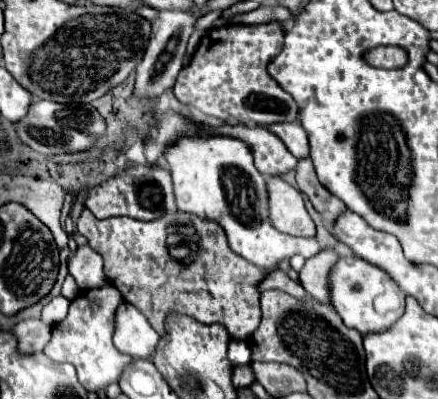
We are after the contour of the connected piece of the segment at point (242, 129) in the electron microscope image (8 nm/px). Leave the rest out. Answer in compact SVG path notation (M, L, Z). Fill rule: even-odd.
M223 124L219 126L219 132L221 136L243 140L253 152L257 170L265 176L281 176L297 166L297 160L285 148L281 138L269 132L267 128L261 128L261 126L249 128L243 124L235 124L235 126Z

